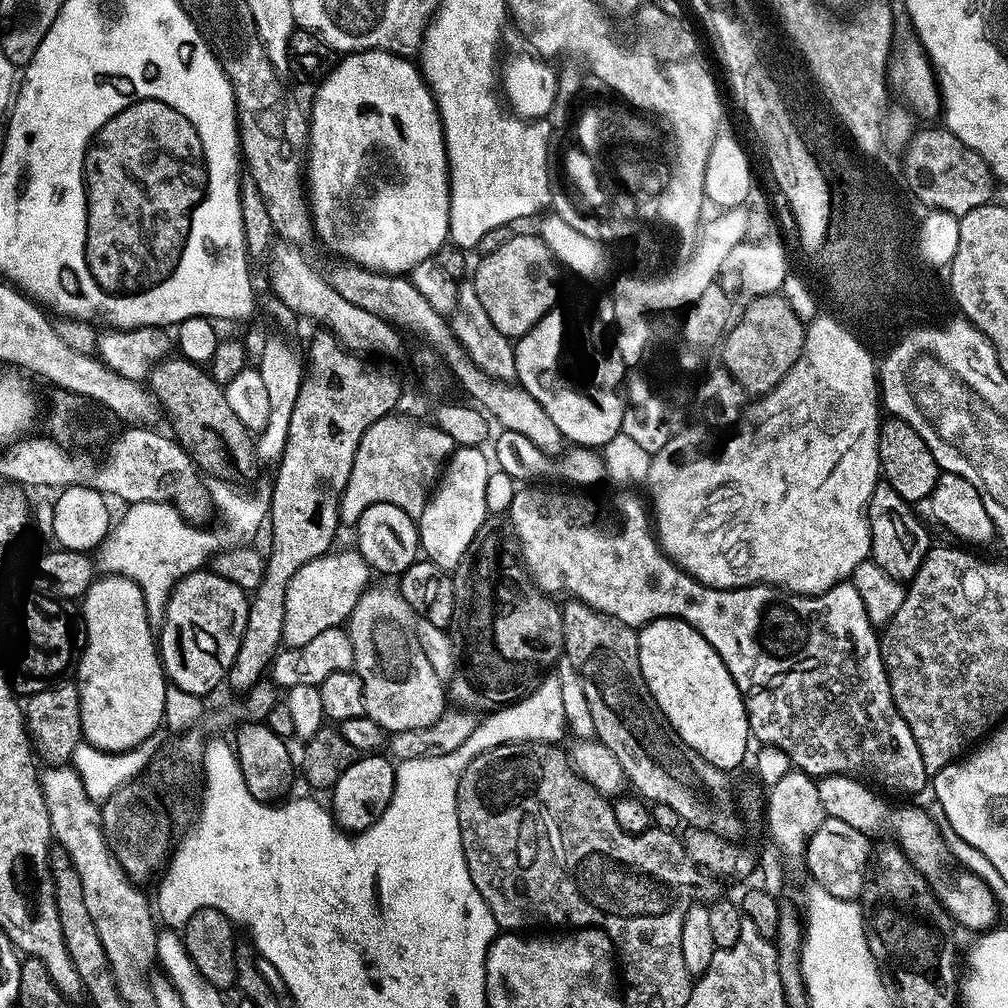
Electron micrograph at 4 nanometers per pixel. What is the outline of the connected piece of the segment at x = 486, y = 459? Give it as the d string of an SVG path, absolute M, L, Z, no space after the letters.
M457 447L442 469L438 487L429 495L428 504L418 517L423 555L439 568L455 569L474 542L474 534L478 534L482 522L490 515L486 504L490 456L484 451L483 447Z

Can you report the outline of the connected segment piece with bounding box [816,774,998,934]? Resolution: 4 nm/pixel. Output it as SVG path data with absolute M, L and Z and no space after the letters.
M847 774L821 775L816 789L818 798L822 798L825 817L846 822L846 826L854 826L854 830L865 834L880 832L885 828L889 832L887 835L899 845L908 861L924 875L932 893L939 898L944 909L959 927L961 924L962 927L973 928L976 934L980 934L997 923L995 920L998 905L995 895L974 873L954 866L940 826L924 808L915 808L912 802L900 802L904 804L891 808L875 787L869 786L863 779Z

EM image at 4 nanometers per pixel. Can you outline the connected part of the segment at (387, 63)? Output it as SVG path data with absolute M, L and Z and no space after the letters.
M373 46L367 50L352 50L345 60L337 59L329 73L319 81L316 97L312 100L312 117L308 120L308 164L306 160L306 195L312 213L314 232L321 236L330 247L345 261L351 262L357 269L381 274L408 274L420 264L429 263L432 255L449 239L448 211L452 193L448 183L448 155L444 145L444 127L440 121L440 112L436 108L436 99L428 88L419 67L412 64L403 55L391 50L385 52Z

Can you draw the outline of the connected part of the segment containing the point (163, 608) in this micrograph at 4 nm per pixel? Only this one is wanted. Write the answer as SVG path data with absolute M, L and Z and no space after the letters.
M143 500L137 504L128 504L126 510L128 510L128 513L126 513L125 516L121 518L121 520L119 517L119 519L113 523L107 538L104 539L103 544L101 544L98 549L98 555L100 555L100 564L98 560L98 568L101 573L125 576L126 578L133 580L140 587L142 594L144 595L144 605L148 611L148 621L150 621L153 626L160 626L164 623L164 613L168 610L168 599L172 597L172 589L176 587L176 583L180 581L182 577L188 575L189 572L203 569L205 565L209 563L210 557L221 550L222 543L220 543L219 538L216 537L214 533L207 532L207 530L204 528L198 528L202 526L192 526L190 527L192 529L187 532L187 530L184 529L182 525L175 524L175 522L172 520L180 520L182 515L180 511L178 511L176 508L173 508L171 504L163 500Z

